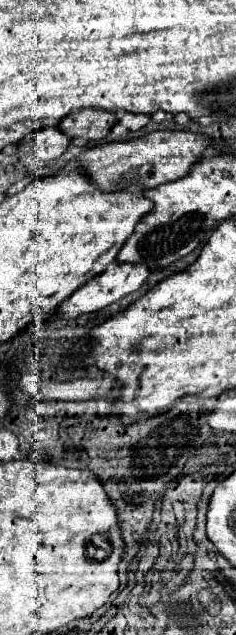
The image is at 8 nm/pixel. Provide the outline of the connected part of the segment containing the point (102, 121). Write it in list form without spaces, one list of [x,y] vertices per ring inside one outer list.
[[[91,108],[71,112],[59,128],[69,134],[71,138],[85,138],[85,140],[103,140],[107,132],[115,126],[117,116],[113,112],[101,112],[101,110],[91,110]]]

